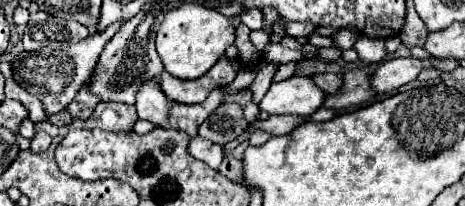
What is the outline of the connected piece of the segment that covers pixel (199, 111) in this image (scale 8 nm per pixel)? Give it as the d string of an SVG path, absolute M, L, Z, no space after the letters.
M148 81L136 95L136 111L140 119L152 121L166 129L186 131L191 138L198 135L200 123L222 103L220 89L212 91L200 105L182 105L170 101L158 81Z

